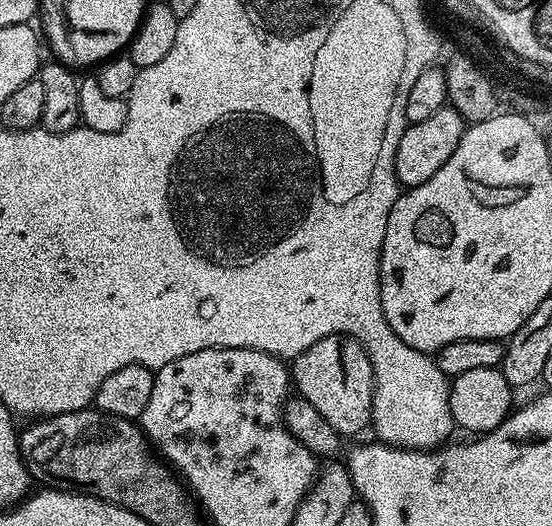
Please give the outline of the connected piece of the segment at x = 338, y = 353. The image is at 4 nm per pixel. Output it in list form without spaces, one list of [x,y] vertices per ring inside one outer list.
[[[327,336],[295,357],[294,386],[305,400],[341,437],[356,436],[372,422],[372,399],[376,393],[376,369],[368,349],[353,336]]]

